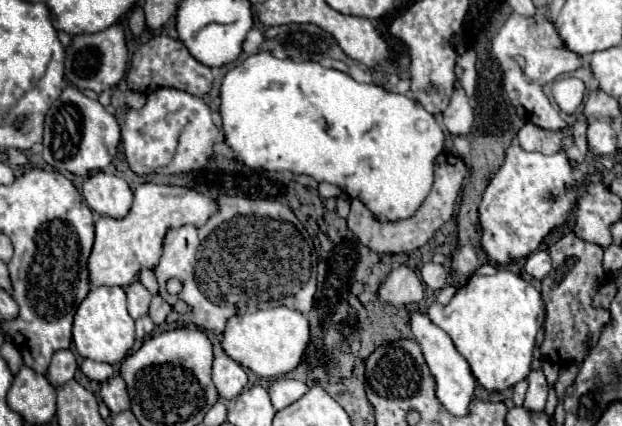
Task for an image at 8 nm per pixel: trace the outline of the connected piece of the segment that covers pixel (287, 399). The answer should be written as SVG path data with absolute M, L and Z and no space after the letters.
M278 378L272 382L272 386L268 388L272 404L276 410L282 410L290 404L294 404L298 398L302 398L308 392L308 386L304 382L298 380L290 380L290 378Z

